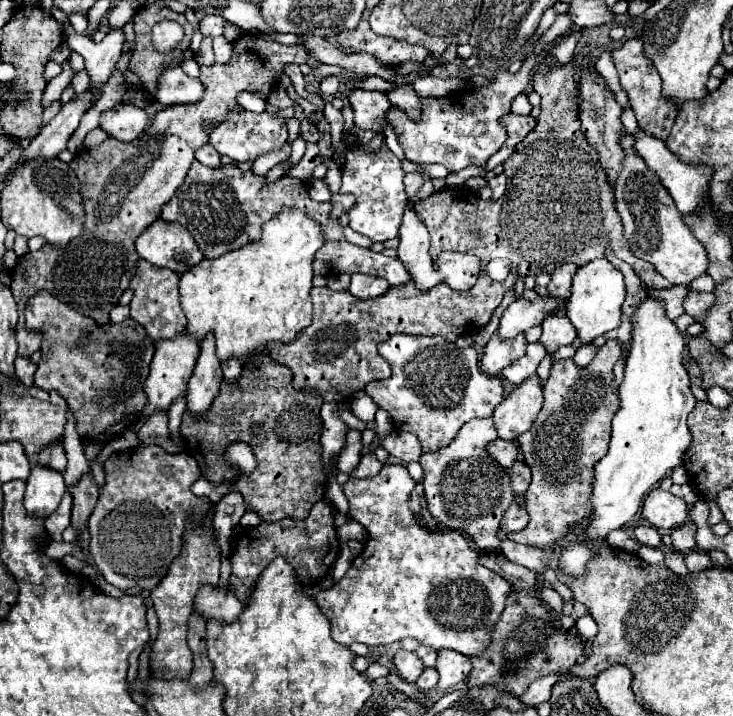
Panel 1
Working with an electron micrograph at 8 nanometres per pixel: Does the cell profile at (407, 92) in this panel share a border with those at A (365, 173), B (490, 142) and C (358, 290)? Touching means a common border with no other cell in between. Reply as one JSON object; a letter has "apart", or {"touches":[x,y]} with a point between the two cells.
{"A":"apart","B":{"touches":[407,114]},"C":"apart"}

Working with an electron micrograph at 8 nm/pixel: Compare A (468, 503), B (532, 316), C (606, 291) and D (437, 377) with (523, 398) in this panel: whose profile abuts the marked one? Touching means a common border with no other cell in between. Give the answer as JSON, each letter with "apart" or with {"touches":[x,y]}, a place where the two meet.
{"A":{"touches":[495,427]},"B":"apart","C":"apart","D":{"touches":[497,406]}}

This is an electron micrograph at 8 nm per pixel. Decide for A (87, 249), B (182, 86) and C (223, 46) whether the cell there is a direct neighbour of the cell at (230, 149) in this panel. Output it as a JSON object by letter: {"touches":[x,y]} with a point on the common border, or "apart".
{"A":{"touches":[216,122]},"B":"apart","C":"apart"}

